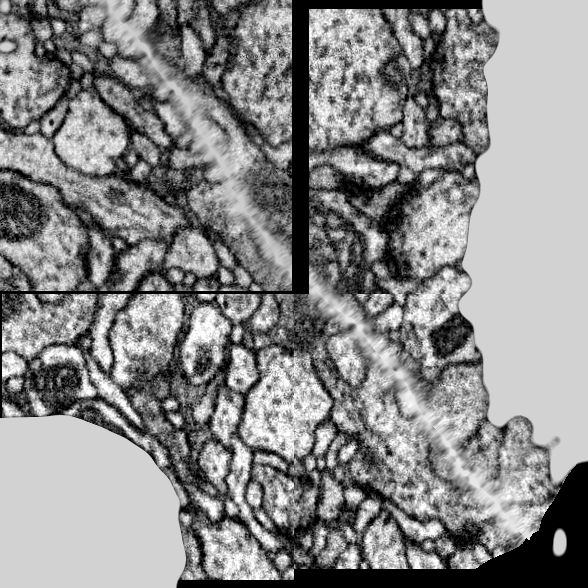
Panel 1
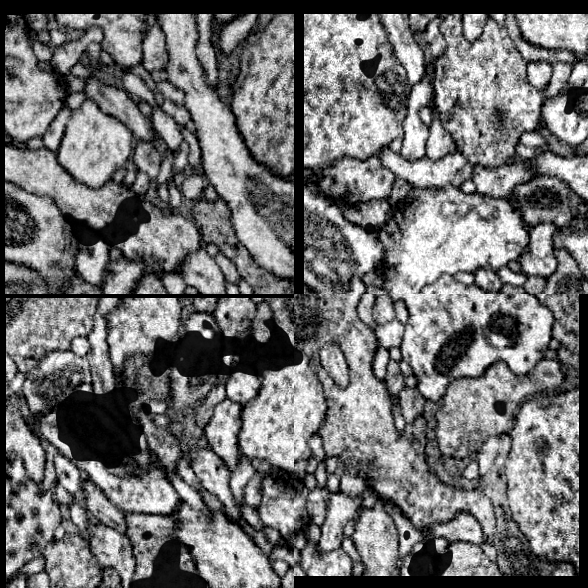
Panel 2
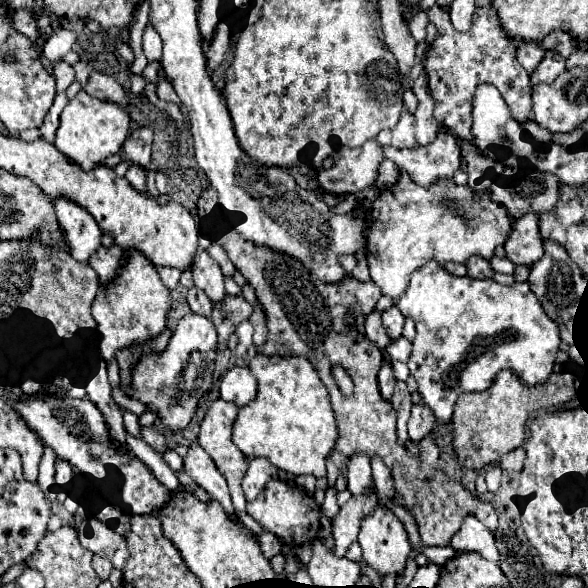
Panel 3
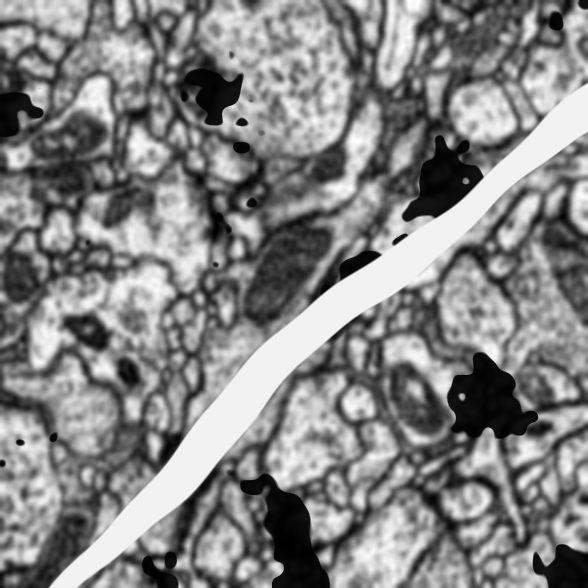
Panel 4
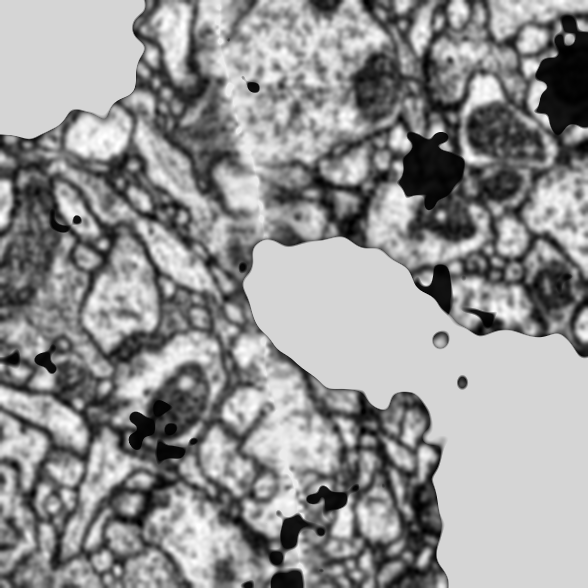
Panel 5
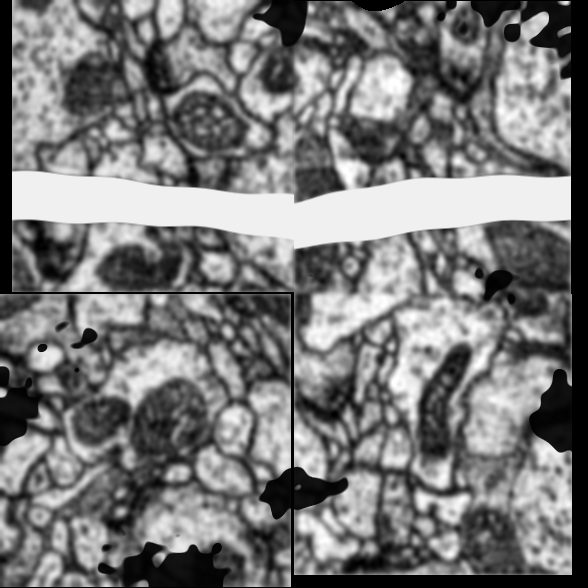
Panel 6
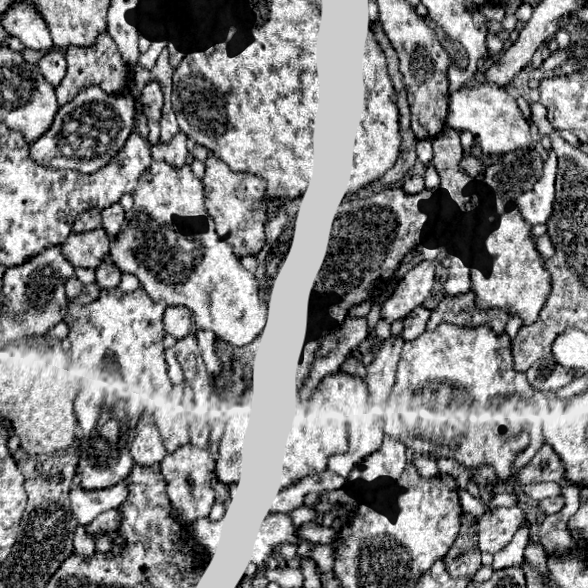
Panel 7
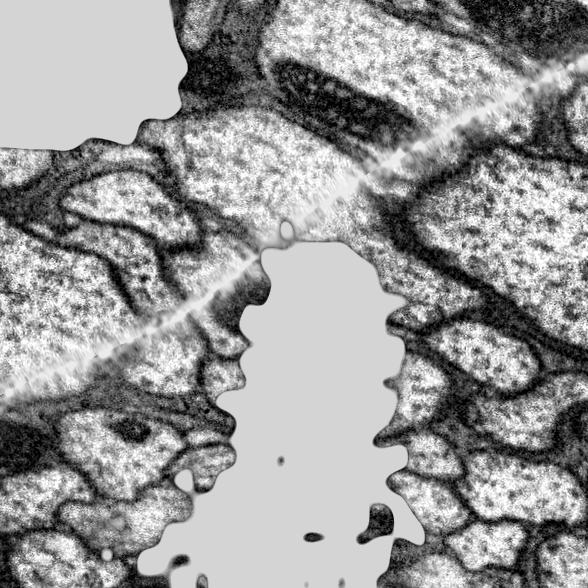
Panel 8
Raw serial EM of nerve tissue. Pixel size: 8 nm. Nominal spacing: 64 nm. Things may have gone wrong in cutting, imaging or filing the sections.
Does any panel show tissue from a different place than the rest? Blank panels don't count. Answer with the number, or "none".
8

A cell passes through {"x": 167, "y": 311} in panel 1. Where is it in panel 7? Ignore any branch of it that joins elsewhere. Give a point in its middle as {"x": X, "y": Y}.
{"x": 507, "y": 274}

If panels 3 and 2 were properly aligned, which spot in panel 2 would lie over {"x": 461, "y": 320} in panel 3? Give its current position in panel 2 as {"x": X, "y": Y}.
{"x": 451, "y": 308}

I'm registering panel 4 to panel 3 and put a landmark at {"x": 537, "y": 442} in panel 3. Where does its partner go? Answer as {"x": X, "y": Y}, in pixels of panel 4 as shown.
{"x": 42, "y": 434}

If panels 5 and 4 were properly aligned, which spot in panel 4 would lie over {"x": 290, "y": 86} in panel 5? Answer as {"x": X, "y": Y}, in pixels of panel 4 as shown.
{"x": 288, "y": 85}

